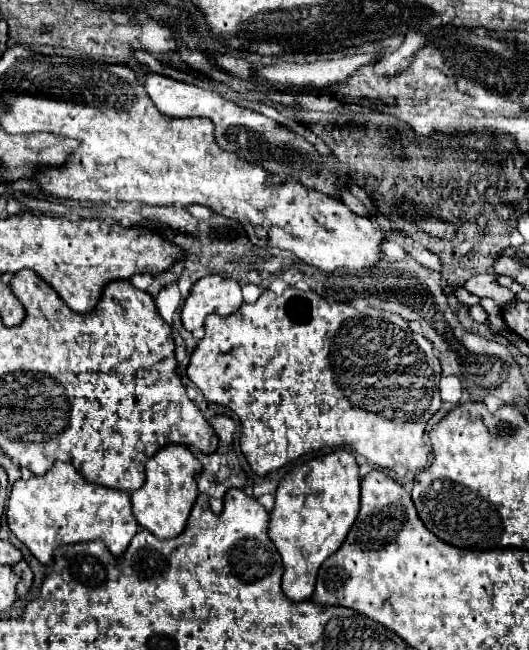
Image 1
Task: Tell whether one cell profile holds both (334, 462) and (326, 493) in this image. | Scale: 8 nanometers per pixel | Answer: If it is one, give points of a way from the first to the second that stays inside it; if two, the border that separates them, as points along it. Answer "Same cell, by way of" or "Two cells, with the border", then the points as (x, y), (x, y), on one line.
Same cell, by way of (342, 477)

